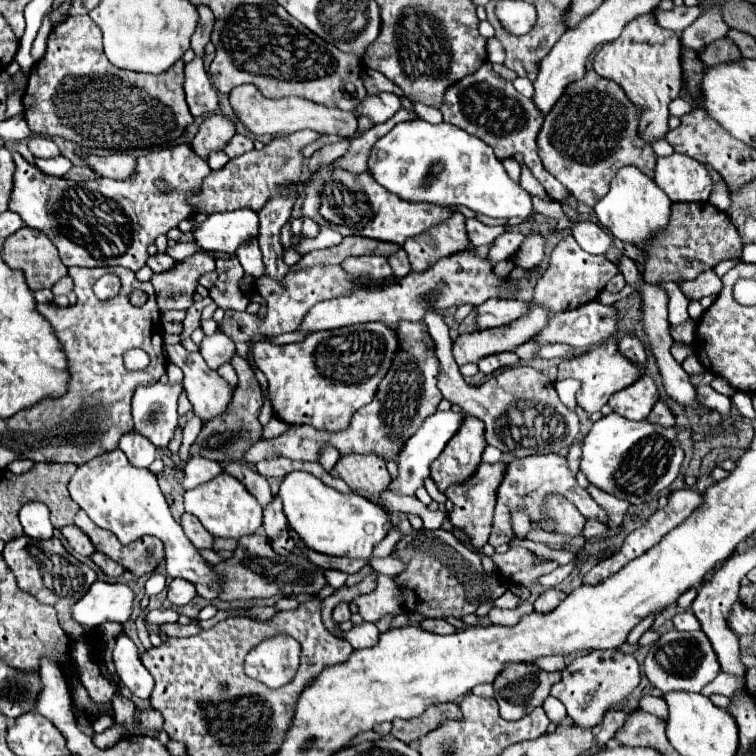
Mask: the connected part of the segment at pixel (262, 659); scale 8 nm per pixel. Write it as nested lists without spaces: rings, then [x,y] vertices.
[[[276,635],[276,637],[264,639],[246,655],[244,671],[250,679],[258,679],[260,683],[276,689],[276,687],[286,685],[294,677],[298,663],[300,663],[300,643],[288,635]]]

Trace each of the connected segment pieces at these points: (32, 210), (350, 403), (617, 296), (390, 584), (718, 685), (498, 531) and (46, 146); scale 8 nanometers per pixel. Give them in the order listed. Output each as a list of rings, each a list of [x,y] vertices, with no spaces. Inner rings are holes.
[[[190,145],[167,146],[138,157],[136,175],[128,181],[116,181],[98,177],[94,181],[70,181],[64,177],[50,177],[42,173],[34,163],[26,161],[18,151],[12,151],[12,159],[16,163],[14,173],[14,189],[10,195],[8,209],[18,213],[28,227],[34,227],[48,235],[48,239],[56,245],[60,259],[66,267],[110,267],[122,265],[132,271],[140,271],[148,259],[148,247],[156,241],[158,235],[166,235],[170,229],[176,229],[184,219],[190,219],[198,213],[194,205],[190,205],[190,197],[202,193],[202,181],[210,175],[210,167],[202,161]],[[158,181],[168,185],[166,193],[158,189]]]
[[[380,321],[350,325],[332,331],[318,331],[300,343],[272,345],[258,341],[252,347],[256,367],[268,379],[268,395],[274,417],[288,425],[312,425],[320,431],[338,433],[350,425],[350,417],[374,399],[374,393],[388,373],[398,335],[394,327]]]
[[[625,286],[624,289],[618,293],[610,293],[604,289],[604,291],[598,295],[596,300],[603,305],[613,305],[617,301],[628,297],[628,295],[633,292],[635,292],[635,290],[630,286]]]
[[[378,573],[378,581],[374,587],[374,593],[366,593],[362,597],[354,597],[354,603],[358,605],[358,613],[364,621],[376,623],[380,617],[388,613],[402,613],[402,597],[396,587],[396,583],[388,575]]]
[[[720,669],[718,677],[716,677],[710,685],[704,687],[704,695],[710,697],[712,693],[722,693],[722,695],[726,695],[726,697],[734,697],[734,693],[736,693],[740,687],[744,687],[744,683],[746,683],[744,677],[740,677],[740,675],[730,675],[730,673],[726,673],[726,671]]]
[[[532,455],[532,457],[522,457],[522,459],[512,459],[510,463],[506,463],[506,471],[504,471],[504,479],[498,487],[496,493],[496,507],[494,507],[494,519],[492,519],[492,533],[488,543],[490,545],[500,545],[500,543],[508,543],[508,539],[512,539],[512,527],[510,527],[510,511],[516,507],[524,507],[528,511],[530,517],[534,517],[536,521],[544,517],[544,507],[542,507],[542,499],[548,493],[562,493],[566,495],[576,507],[578,511],[582,511],[582,515],[586,519],[598,519],[606,523],[606,513],[600,509],[600,505],[590,497],[588,491],[580,489],[580,485],[576,483],[576,477],[570,473],[566,459],[562,455]]]
[[[32,137],[32,139],[28,139],[28,147],[36,157],[42,157],[42,159],[50,159],[50,157],[58,157],[60,155],[60,149],[56,147],[56,143],[52,139]]]

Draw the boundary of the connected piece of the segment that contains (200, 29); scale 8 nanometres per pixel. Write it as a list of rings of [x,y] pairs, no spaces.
[[[198,5],[198,25],[196,25],[196,31],[192,35],[192,49],[198,57],[204,55],[204,45],[210,41],[210,33],[212,33],[212,25],[214,25],[214,15],[212,15],[212,9],[206,9],[206,5]]]

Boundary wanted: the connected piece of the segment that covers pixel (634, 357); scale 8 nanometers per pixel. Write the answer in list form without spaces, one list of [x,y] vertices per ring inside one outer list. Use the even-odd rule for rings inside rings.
[[[626,335],[626,337],[622,337],[620,339],[620,353],[628,359],[628,361],[632,361],[632,363],[636,363],[636,365],[644,365],[644,361],[646,361],[646,349],[644,349],[644,345],[636,339],[636,337],[630,337],[630,335]]]

